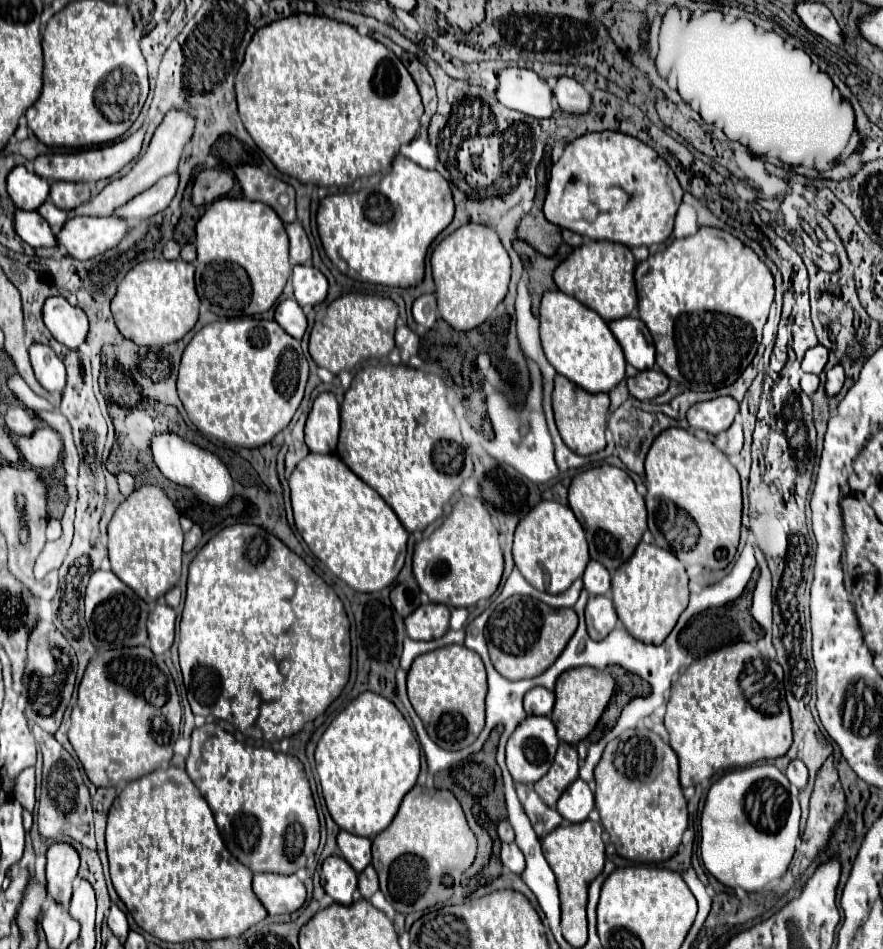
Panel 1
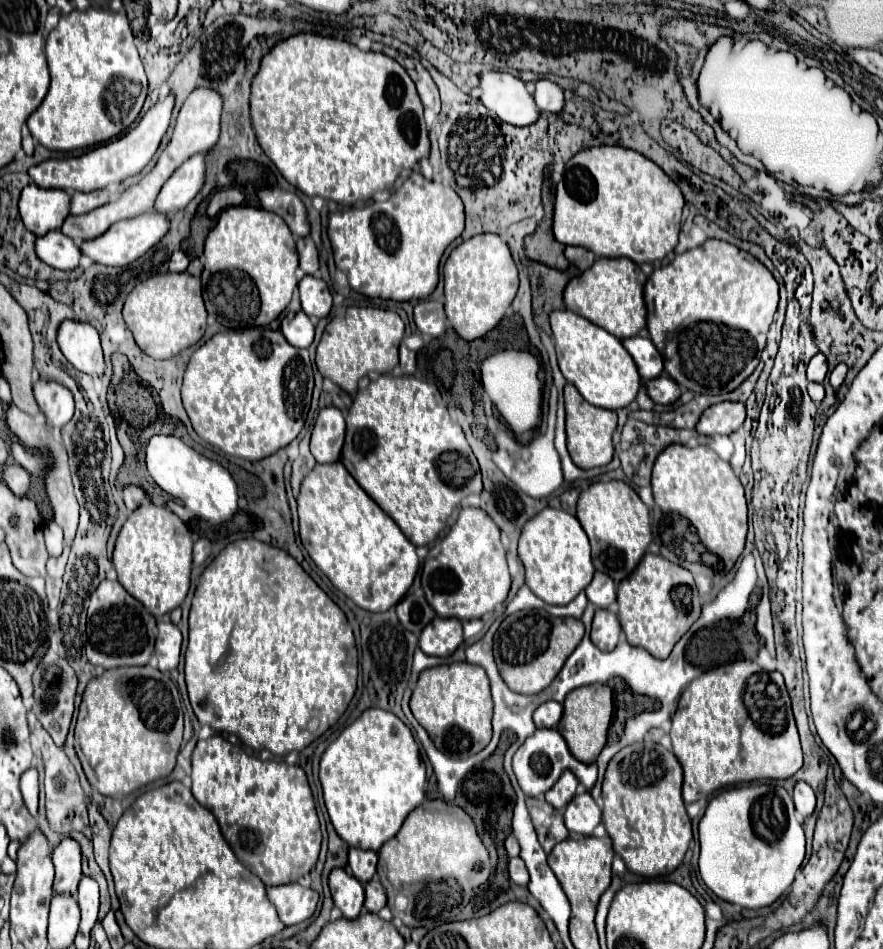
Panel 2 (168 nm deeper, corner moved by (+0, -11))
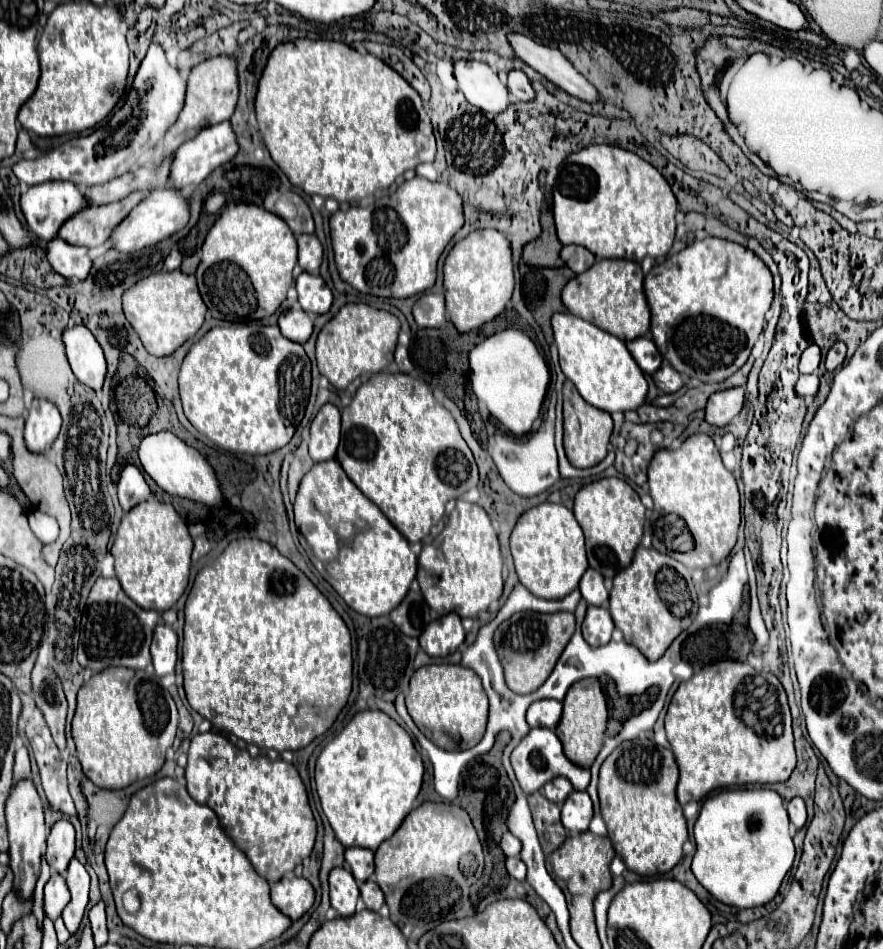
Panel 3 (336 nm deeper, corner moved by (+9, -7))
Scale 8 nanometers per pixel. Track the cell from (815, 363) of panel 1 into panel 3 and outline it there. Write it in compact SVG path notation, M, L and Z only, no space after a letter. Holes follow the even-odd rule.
M811 344L809 348L805 348L805 352L801 354L801 362L799 362L799 372L801 374L815 374L821 362L821 350L817 344Z

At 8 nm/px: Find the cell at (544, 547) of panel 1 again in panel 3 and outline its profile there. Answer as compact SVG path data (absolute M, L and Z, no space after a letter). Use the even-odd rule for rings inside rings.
M543 502L527 510L511 534L511 554L519 582L535 596L547 600L565 598L577 588L583 572L587 570L583 530L573 512L561 504Z

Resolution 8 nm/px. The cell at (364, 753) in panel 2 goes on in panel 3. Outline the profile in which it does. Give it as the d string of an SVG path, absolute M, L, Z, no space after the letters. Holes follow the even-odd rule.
M365 710L353 716L353 720L337 734L321 752L315 766L315 782L319 800L337 840L343 846L361 846L377 850L381 842L391 838L403 824L405 816L413 810L413 802L423 782L423 760L415 750L411 736L387 714L379 710Z

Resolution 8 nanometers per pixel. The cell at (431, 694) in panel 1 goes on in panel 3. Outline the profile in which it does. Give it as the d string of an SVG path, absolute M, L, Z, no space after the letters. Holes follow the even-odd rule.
M431 664L417 668L411 676L407 710L417 728L433 744L443 750L467 750L479 744L485 734L489 704L481 680L473 670L455 664Z

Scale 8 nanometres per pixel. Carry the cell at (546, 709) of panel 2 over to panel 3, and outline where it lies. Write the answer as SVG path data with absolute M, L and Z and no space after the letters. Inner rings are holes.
M539 700L539 702L533 702L527 710L527 724L531 728L537 728L537 726L545 726L545 728L555 728L559 724L559 718L561 718L561 702L557 700Z

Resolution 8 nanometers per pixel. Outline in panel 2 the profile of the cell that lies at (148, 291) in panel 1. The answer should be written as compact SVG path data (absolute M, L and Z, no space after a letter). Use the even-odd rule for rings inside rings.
M188 272L152 276L136 284L136 288L128 294L122 316L144 354L152 358L174 358L188 346L194 346L206 330L206 308L200 278Z

